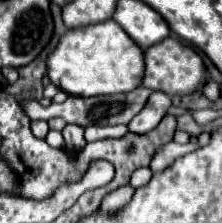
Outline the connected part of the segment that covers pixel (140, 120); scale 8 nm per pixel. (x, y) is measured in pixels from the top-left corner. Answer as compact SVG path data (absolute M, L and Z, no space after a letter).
M160 90L152 92L152 96L150 96L148 104L144 106L144 110L130 120L128 130L134 132L134 134L144 134L144 132L156 128L156 124L164 118L170 104L172 104L172 100L166 92L160 92Z

